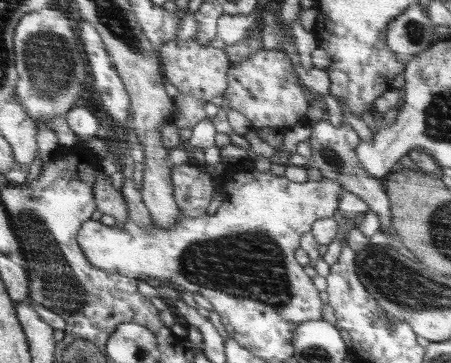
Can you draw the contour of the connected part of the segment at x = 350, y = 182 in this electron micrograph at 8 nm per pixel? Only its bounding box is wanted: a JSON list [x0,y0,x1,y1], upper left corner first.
[306,120,394,235]

